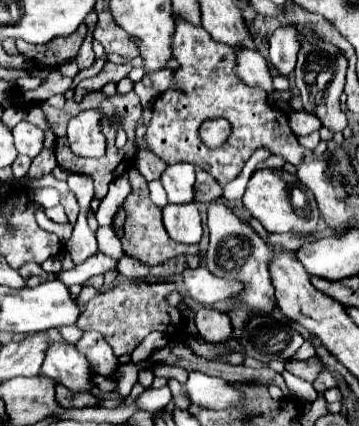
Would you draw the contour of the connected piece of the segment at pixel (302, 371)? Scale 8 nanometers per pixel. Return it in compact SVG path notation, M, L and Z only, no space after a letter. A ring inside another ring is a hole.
M310 358L310 360L304 360L304 362L300 362L300 360L288 360L286 362L288 372L292 372L292 374L296 374L296 376L308 380L308 382L312 382L318 376L320 368L322 368L322 364L316 358Z

